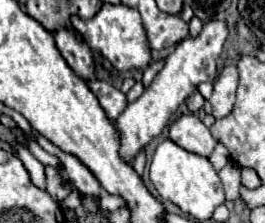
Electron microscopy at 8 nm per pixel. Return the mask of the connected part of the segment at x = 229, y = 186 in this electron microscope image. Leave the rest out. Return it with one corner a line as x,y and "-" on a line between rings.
228,163
222,171
218,171
224,191
226,191
226,199
228,201
236,201
240,197
240,167
236,167
236,163

